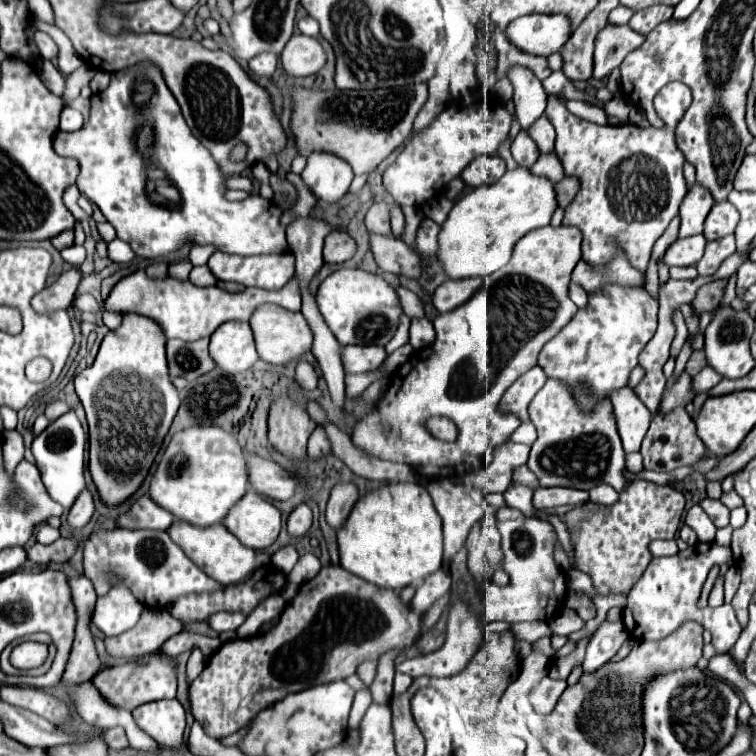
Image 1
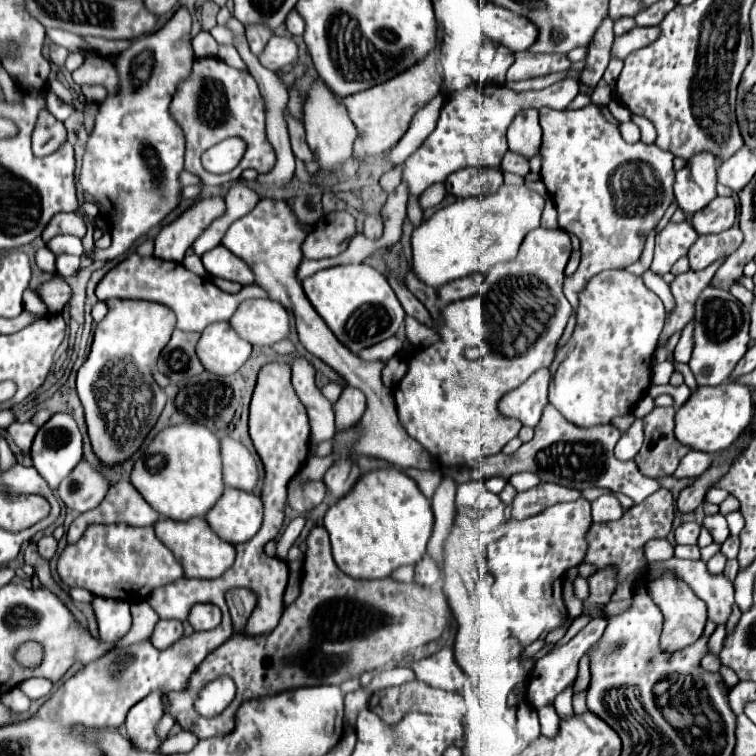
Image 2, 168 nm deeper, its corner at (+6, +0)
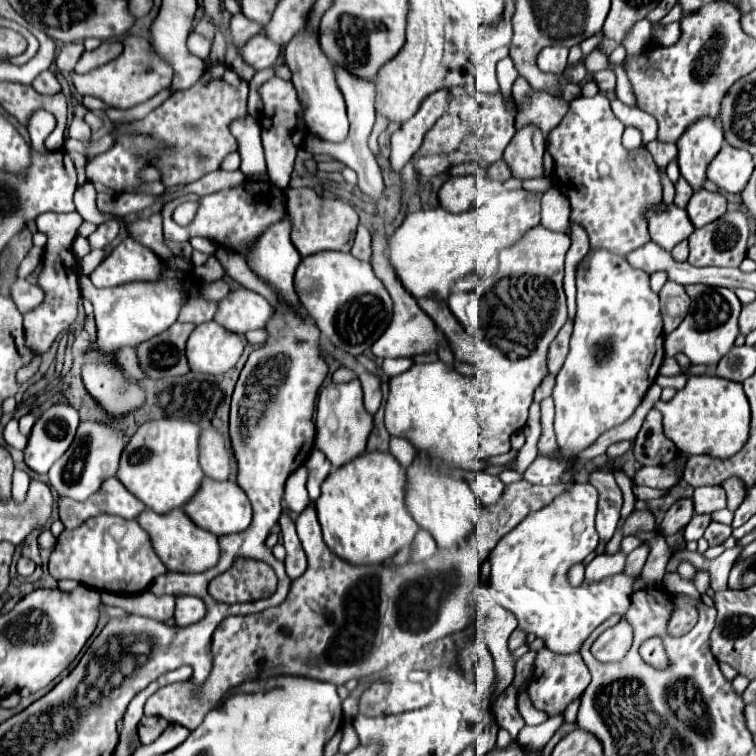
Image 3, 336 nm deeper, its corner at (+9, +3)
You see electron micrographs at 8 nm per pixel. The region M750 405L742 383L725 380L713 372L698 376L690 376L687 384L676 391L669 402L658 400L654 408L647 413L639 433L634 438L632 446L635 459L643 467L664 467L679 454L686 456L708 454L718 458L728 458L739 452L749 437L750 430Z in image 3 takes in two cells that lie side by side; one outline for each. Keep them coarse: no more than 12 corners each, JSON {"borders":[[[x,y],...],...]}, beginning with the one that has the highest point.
{"borders":[[[690,376],[654,408],[686,456],[728,458],[749,437],[742,383]],[[652,408],[632,446],[643,467],[664,467],[679,455]]]}

